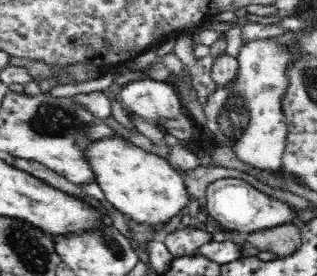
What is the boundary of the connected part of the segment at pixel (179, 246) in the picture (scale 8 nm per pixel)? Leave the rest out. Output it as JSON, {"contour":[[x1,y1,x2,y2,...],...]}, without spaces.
{"contour":[[180,226,164,238,164,243,174,258,190,256,195,248,213,240,213,233,196,226]]}

